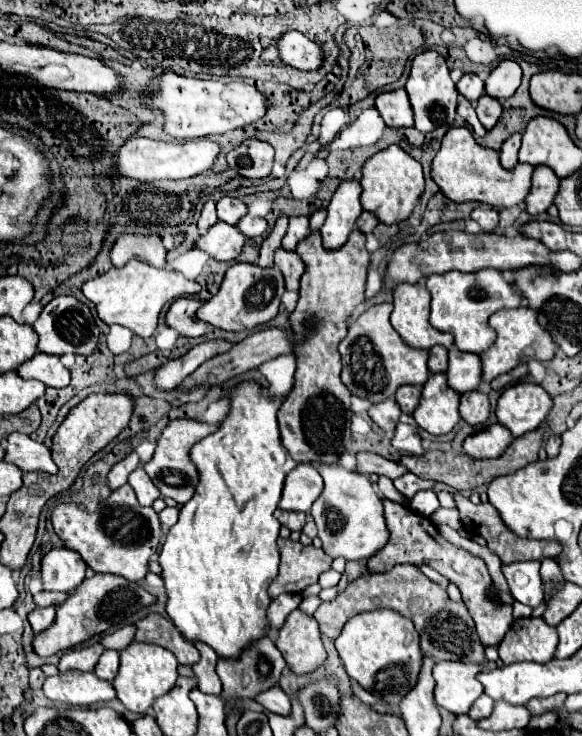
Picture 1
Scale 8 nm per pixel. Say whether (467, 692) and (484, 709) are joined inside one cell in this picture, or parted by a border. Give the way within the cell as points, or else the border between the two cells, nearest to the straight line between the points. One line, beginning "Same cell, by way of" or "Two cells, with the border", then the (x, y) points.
Two cells, with the border (468, 715), (468, 712), (470, 711), (470, 708), (474, 705), (474, 702), (484, 693)

